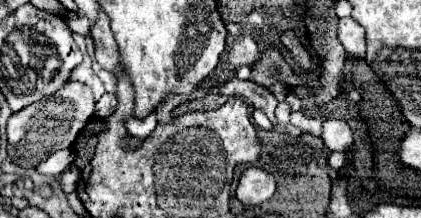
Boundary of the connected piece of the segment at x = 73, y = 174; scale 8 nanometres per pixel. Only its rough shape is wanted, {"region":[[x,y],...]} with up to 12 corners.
{"region":[[65,170],[63,192],[73,192],[79,182],[79,170]]}

